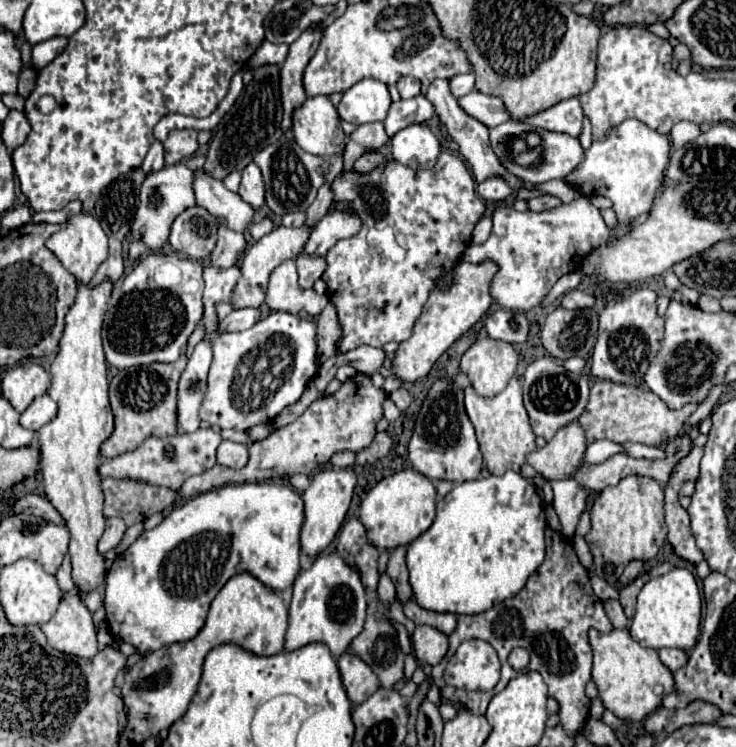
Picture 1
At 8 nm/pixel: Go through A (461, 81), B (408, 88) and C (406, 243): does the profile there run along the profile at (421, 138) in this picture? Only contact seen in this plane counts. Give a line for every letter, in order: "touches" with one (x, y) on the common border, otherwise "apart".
A: apart
B: apart
C: touches (414, 168)

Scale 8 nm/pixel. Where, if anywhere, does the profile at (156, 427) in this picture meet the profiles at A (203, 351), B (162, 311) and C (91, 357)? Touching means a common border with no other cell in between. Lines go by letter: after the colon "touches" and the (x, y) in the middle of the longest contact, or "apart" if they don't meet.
A: touches (176, 396)
B: touches (150, 363)
C: touches (113, 418)

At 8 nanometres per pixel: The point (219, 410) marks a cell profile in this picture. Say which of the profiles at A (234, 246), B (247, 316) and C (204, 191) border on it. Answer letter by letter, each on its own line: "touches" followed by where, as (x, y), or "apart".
A: touches (221, 268)
B: touches (240, 330)
C: apart

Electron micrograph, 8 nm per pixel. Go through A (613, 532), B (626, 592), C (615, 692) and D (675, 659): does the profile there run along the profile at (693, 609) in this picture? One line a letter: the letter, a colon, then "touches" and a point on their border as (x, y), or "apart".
A: apart
B: touches (637, 597)
C: touches (639, 642)
D: touches (674, 647)

